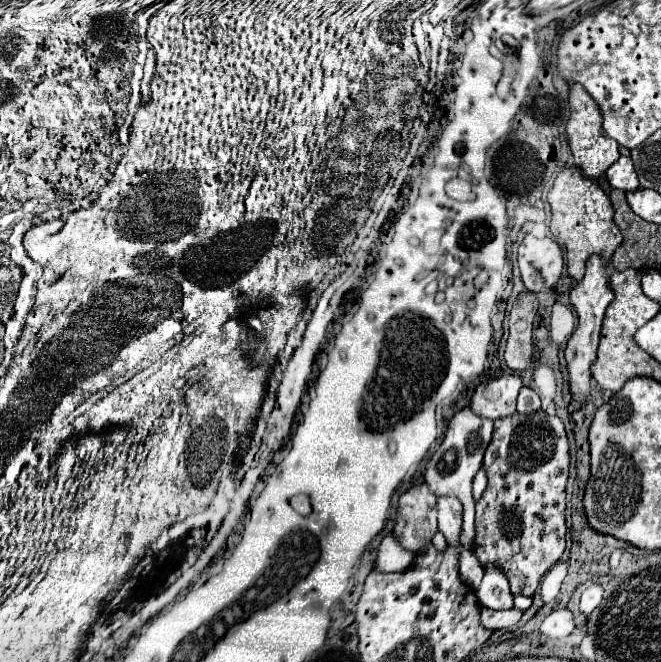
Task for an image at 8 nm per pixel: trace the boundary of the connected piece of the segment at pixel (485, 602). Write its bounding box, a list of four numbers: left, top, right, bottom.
[476,567,514,609]

